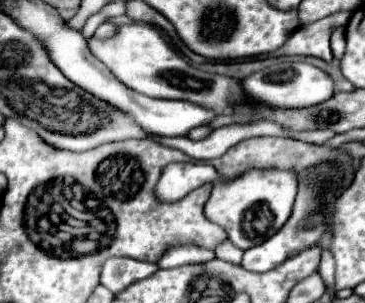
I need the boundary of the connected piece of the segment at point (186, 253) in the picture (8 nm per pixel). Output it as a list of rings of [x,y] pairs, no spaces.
[[[187,244],[187,246],[173,246],[169,248],[163,258],[159,260],[159,266],[163,268],[177,268],[185,264],[205,264],[209,260],[215,260],[215,252],[203,250],[199,246]]]

